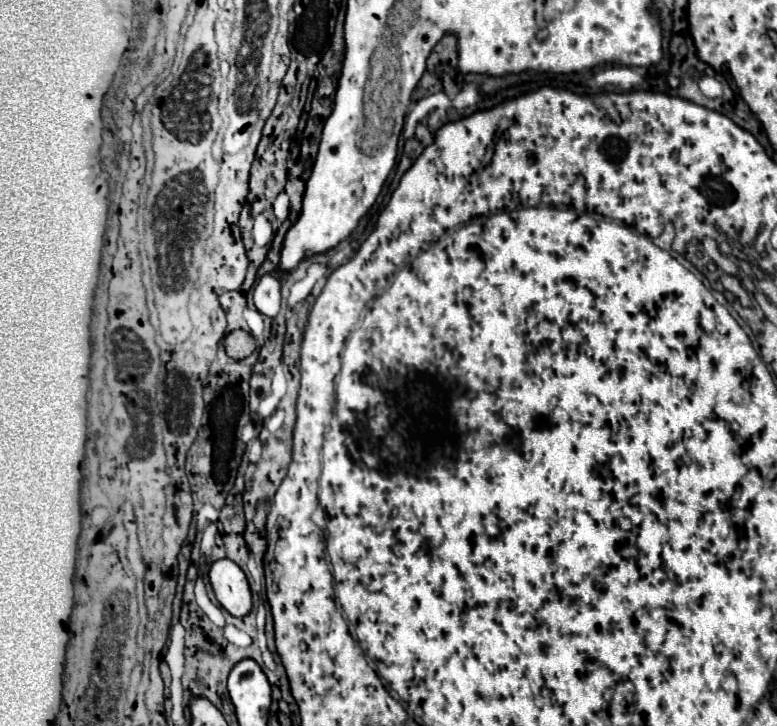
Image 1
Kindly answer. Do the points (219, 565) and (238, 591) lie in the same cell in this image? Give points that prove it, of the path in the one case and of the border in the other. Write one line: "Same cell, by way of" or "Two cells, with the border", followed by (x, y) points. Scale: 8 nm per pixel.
Same cell, by way of (234, 576)

